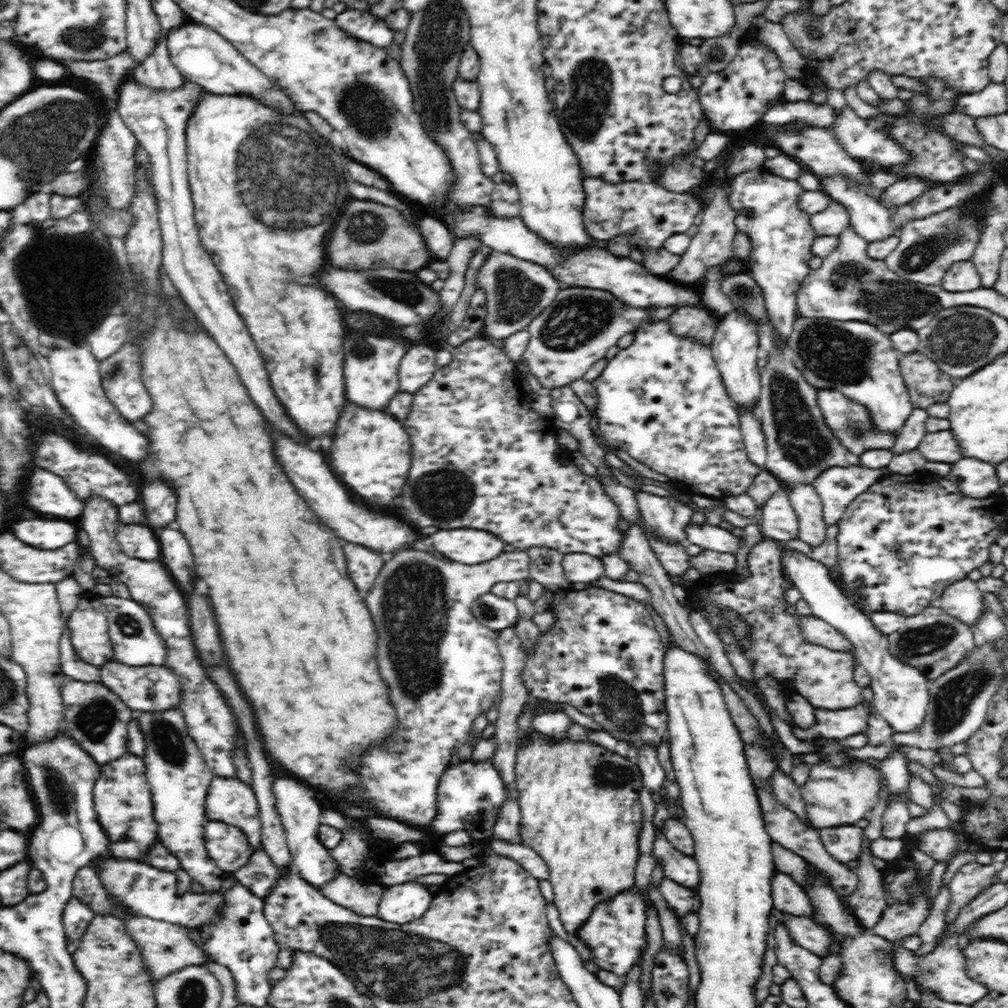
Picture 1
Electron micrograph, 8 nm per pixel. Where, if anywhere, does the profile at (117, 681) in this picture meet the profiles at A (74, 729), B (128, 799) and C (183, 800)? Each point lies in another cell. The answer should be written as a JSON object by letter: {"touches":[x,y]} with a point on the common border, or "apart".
{"A":{"touches":[118,697]},"B":"apart","C":{"touches":[156,711]}}

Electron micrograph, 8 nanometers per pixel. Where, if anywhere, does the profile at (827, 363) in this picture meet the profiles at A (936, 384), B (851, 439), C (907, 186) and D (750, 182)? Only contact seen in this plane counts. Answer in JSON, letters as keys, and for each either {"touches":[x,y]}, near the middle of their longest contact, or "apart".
{"A":{"touches":[904,382]},"B":{"touches":[861,404]},"C":"apart","D":{"touches":[792,328]}}

